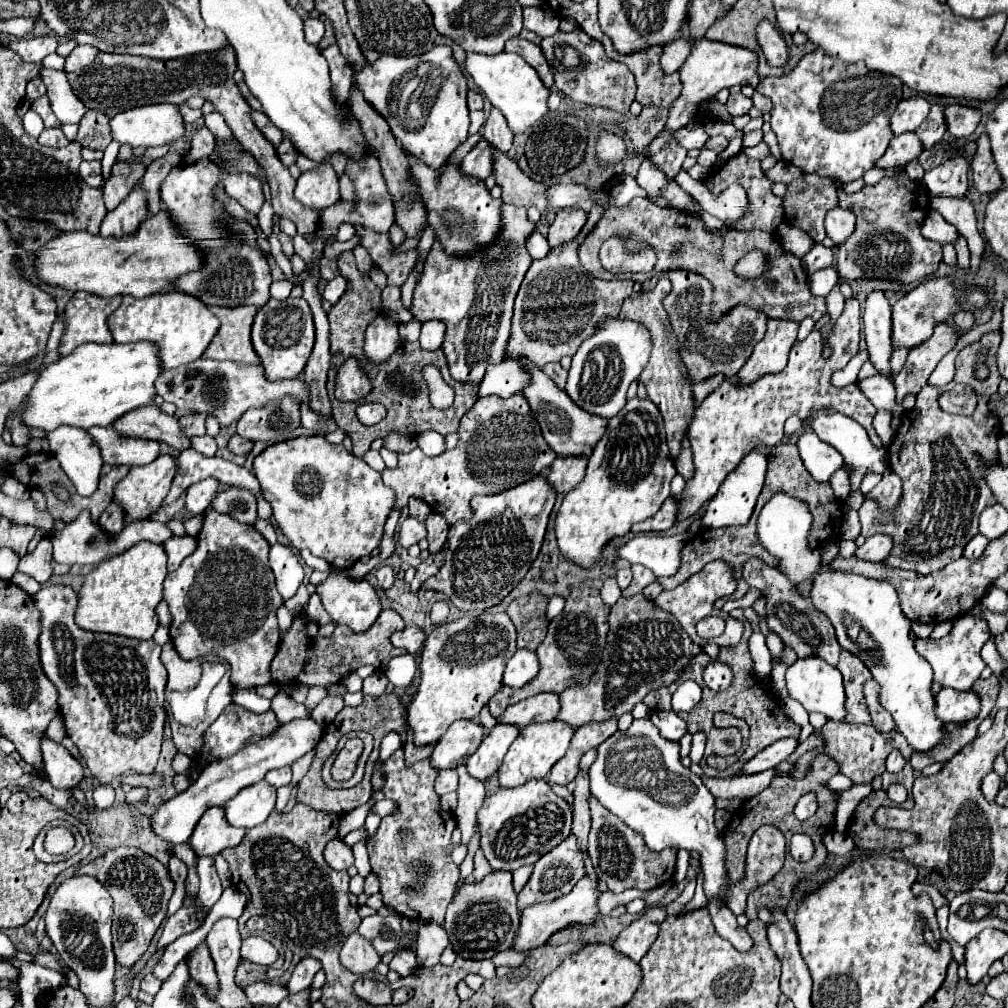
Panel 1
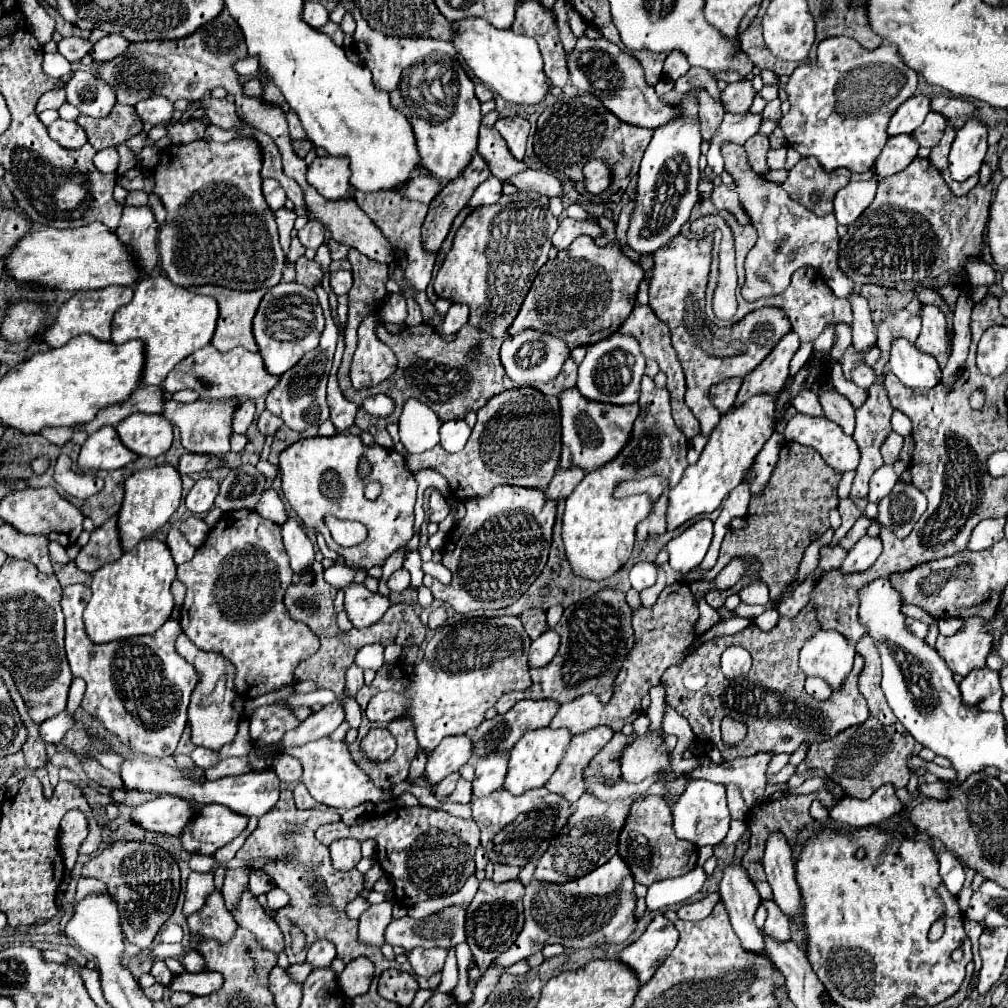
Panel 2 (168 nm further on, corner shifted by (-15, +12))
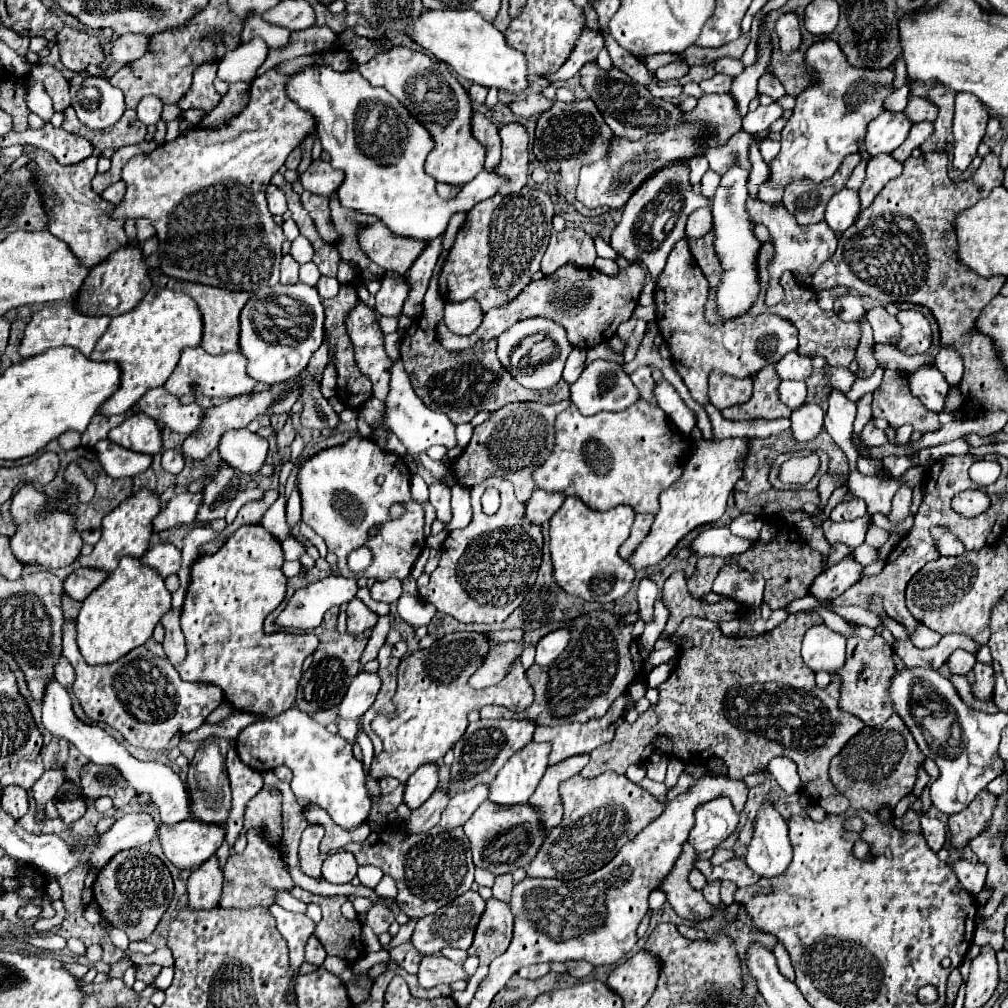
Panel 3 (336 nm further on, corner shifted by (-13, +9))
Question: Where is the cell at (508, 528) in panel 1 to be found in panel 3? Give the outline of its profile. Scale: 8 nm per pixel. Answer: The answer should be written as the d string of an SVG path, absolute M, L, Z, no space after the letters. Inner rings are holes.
M497 476L471 488L471 505L471 524L463 530L451 530L443 542L439 566L425 586L427 602L435 604L441 614L449 614L459 622L503 622L535 584L543 548L541 528L525 520L525 506L517 502L513 486ZM487 486L495 486L501 492L501 508L493 516L481 510L481 494Z

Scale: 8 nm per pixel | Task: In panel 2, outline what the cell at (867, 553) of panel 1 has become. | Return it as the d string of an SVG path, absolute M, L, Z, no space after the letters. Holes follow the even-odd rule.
M865 535L853 549L849 549L847 559L843 561L843 571L863 571L873 565L873 561L881 555L883 541L881 537L869 537Z

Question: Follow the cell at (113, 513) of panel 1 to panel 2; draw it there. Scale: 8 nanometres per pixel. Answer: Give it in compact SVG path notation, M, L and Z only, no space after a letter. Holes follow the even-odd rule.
M119 515L109 517L101 527L97 527L91 533L91 539L85 547L81 547L75 563L81 571L93 573L97 571L103 563L109 561L117 561L123 555L123 547L121 547L121 535L119 535L119 527L117 527L117 519Z

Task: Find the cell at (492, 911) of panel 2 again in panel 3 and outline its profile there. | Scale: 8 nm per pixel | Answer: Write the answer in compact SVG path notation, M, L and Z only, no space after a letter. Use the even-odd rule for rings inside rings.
M495 898L487 900L487 910L477 926L475 940L467 950L471 956L477 956L481 964L473 974L473 978L469 980L467 990L453 992L453 998L459 1006L467 1006L473 1000L479 984L489 974L489 964L509 948L511 936L513 936L513 914L509 904Z

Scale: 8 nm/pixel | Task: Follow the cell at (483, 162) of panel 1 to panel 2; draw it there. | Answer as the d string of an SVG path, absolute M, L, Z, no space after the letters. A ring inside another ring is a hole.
M475 153L471 163L465 167L465 171L455 181L449 181L437 193L437 197L429 203L429 211L427 211L427 217L421 227L423 247L427 251L437 251L441 247L455 215L459 213L459 209L463 209L469 203L475 189L489 175L491 175L491 169L489 169L487 161L483 157L479 157L479 153Z

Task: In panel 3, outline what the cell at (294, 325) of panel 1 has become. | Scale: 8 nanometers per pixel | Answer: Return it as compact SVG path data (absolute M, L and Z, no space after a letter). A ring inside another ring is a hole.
M297 282L293 286L277 284L273 288L261 288L261 292L249 298L241 310L239 352L247 358L247 374L253 380L265 382L265 384L279 384L301 374L307 368L307 362L313 356L313 352L323 342L323 320L325 316L323 316L321 298L313 286Z

